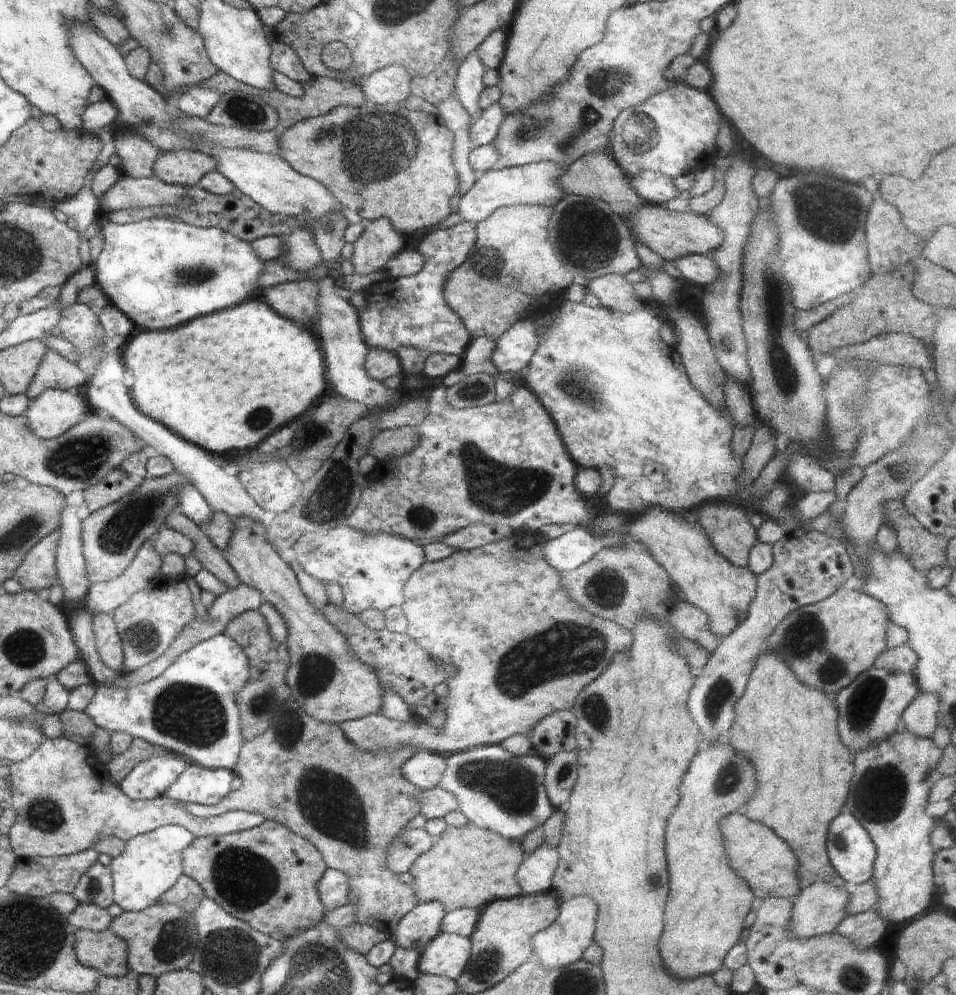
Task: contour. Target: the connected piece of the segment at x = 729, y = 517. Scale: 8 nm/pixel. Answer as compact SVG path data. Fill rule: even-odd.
M704 504L698 506L698 524L709 534L715 549L732 564L746 567L751 546L757 541L757 530L742 508L736 504Z

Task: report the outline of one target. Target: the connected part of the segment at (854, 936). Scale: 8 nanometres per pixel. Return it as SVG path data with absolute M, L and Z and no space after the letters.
M870 909L846 915L832 933L846 935L859 947L866 948L876 946L889 926L889 922L876 909Z

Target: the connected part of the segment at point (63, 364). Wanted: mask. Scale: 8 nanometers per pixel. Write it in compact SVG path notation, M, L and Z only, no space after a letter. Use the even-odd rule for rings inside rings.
M50 350L42 360L42 370L38 370L38 378L31 384L26 396L34 400L42 390L58 388L62 390L78 390L88 386L80 384L80 368L73 361L69 361L57 351ZM46 358L46 360L44 360ZM34 386L34 388L32 388Z

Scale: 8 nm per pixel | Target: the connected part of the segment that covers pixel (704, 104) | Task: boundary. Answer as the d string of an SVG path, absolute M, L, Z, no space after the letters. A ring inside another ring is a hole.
M676 83L646 99L640 106L620 112L612 126L613 132L620 134L618 138L622 140L616 140L612 152L618 154L620 166L630 174L656 171L671 179L684 173L695 174L706 164L711 166L715 162L719 122L720 112L708 92ZM704 152L708 154L707 158Z

